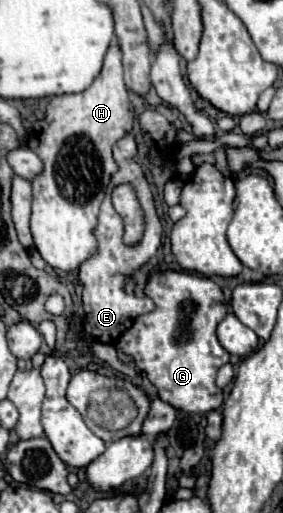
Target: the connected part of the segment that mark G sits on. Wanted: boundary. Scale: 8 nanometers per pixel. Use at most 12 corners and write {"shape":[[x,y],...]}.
{"shape":[[156,272],[116,348],[184,412],[222,406],[222,290]]}

